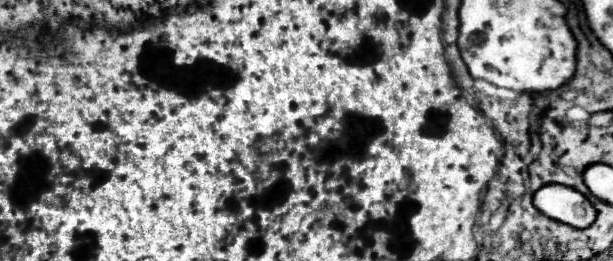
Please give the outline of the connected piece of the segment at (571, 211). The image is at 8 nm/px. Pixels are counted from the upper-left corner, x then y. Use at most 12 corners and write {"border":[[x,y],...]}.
{"border":[[562,184],[534,192],[542,214],[574,228],[596,220],[588,198]]}

